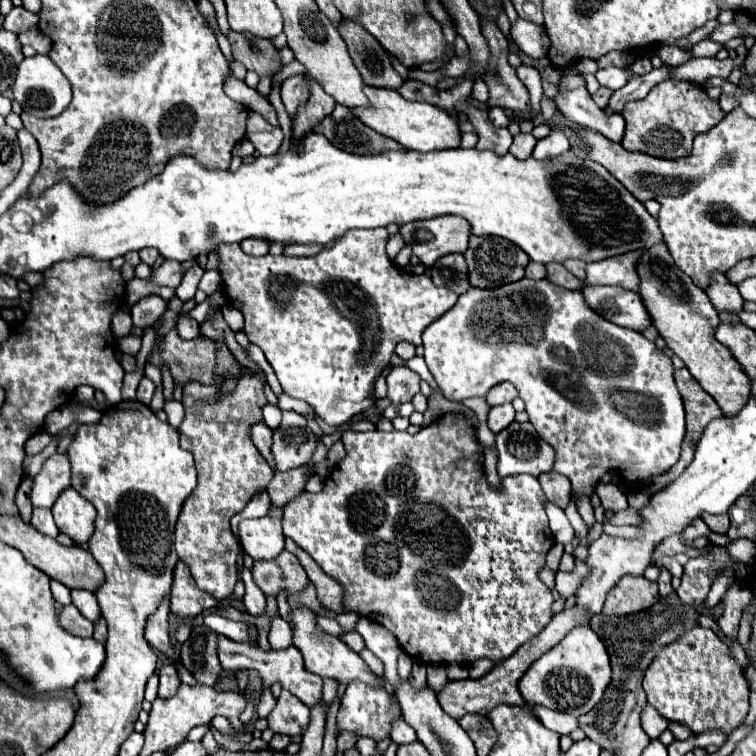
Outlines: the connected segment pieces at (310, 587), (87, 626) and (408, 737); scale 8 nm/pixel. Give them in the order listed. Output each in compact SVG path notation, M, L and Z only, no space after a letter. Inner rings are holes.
M309 582L305 588L307 588L307 590L303 590L301 594L291 594L291 598L287 600L289 606L291 606L291 608L307 606L307 608L311 608L315 614L323 614L323 608L321 608L321 604L319 604L319 600L317 600L317 594L315 594L315 584Z
M69 604L69 606L65 606L61 610L61 614L59 614L59 626L65 632L75 634L75 636L91 636L91 632L93 632L93 622L83 618L81 612L73 604Z
M399 718L393 726L393 732L391 732L391 740L397 742L397 744L411 744L417 740L415 736L415 730L411 726L405 726L405 720Z

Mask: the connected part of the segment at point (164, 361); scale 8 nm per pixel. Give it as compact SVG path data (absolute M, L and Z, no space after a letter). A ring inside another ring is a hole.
M177 328L169 330L161 342L157 342L149 354L149 362L157 368L167 366L173 380L181 386L185 386L187 382L205 382L205 384L217 384L221 382L219 376L215 376L215 362L217 360L217 344L209 338L193 338L193 340L183 340L177 334Z

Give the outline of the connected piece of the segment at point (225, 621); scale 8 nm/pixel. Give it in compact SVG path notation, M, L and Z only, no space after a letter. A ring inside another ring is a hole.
M209 612L205 616L205 626L209 626L213 632L217 634L223 634L231 640L243 640L243 642L249 642L249 634L247 634L247 624L245 622L235 622L235 620L229 620L229 618L223 618L215 612Z

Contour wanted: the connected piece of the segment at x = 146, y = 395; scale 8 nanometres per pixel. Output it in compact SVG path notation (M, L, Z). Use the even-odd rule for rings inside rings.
M145 376L145 378L141 380L139 388L137 388L137 400L143 402L143 404L149 404L151 398L153 398L153 392L155 392L155 386L153 386L153 382Z

